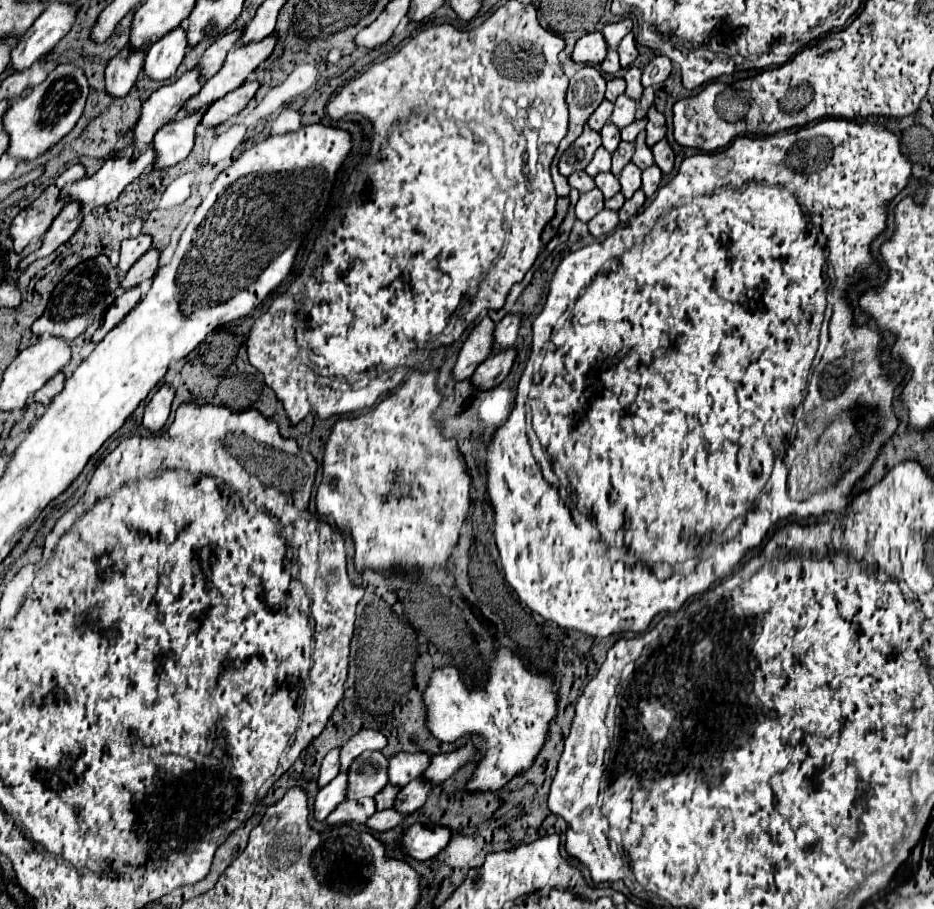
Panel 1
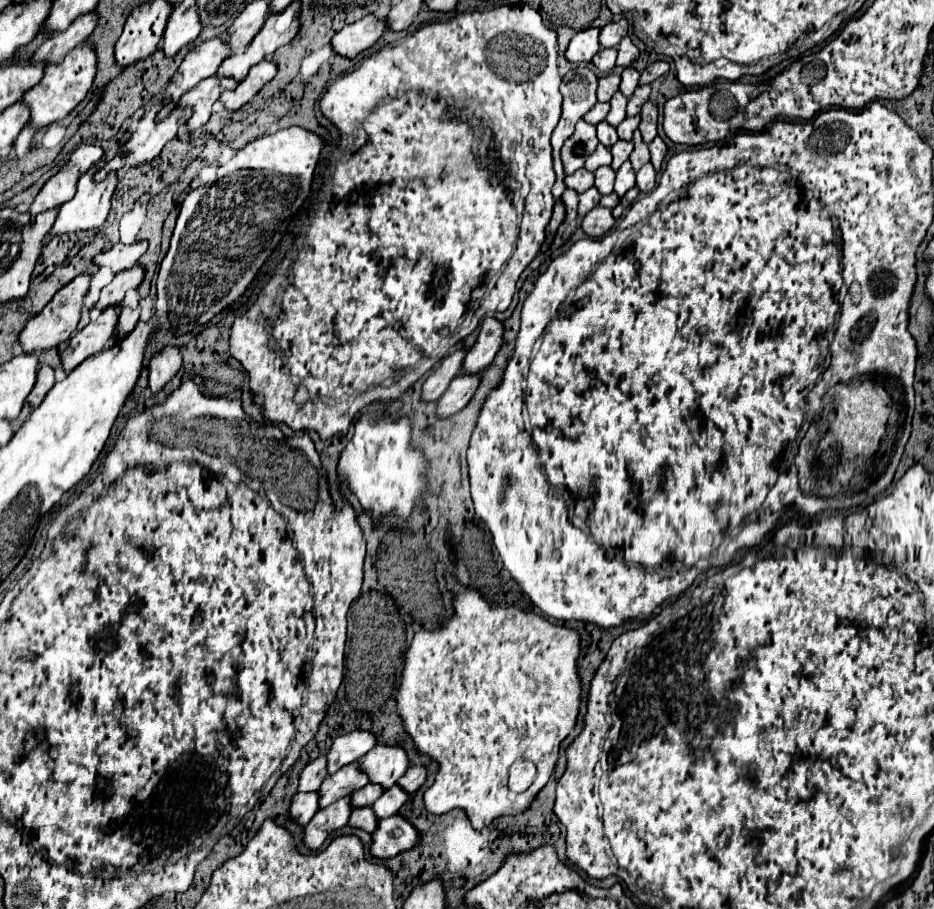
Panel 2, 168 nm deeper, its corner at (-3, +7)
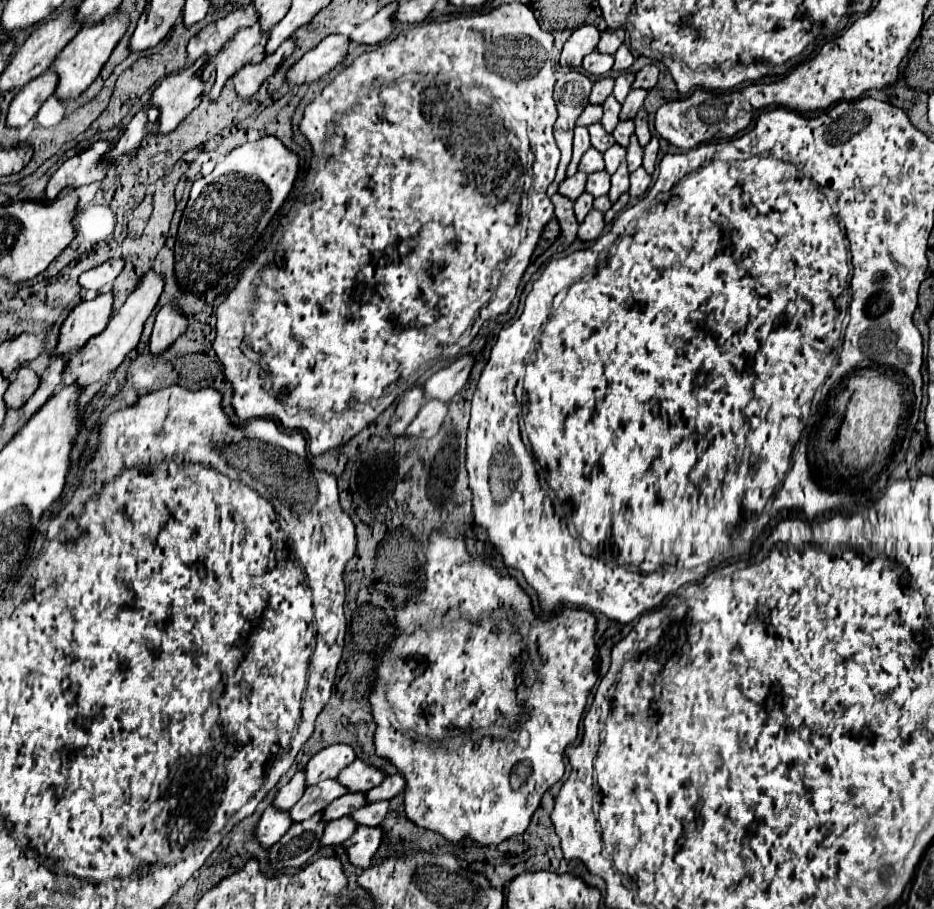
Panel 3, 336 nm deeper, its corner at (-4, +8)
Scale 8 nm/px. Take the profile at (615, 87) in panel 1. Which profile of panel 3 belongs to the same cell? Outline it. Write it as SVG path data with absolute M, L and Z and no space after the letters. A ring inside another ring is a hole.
M605 76L605 78L597 80L597 82L593 84L589 102L591 102L591 104L603 104L605 98L607 98L607 96L611 94L611 90L613 90L613 82L615 82L613 76Z

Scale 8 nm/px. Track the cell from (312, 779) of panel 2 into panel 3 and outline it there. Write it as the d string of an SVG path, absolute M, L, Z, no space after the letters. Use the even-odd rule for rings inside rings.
M299 770L285 786L281 786L279 792L277 792L277 796L275 796L275 800L271 802L271 806L277 808L277 810L281 810L281 812L289 810L301 798L301 792L305 790L303 776L305 776L303 770Z

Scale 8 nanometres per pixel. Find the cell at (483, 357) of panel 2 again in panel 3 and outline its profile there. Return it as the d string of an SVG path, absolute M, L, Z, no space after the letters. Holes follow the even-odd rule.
M463 356L463 358L455 360L453 364L431 374L427 378L427 382L423 384L425 400L429 402L429 400L437 398L439 402L449 402L459 390L463 390L473 364L475 364L473 356Z

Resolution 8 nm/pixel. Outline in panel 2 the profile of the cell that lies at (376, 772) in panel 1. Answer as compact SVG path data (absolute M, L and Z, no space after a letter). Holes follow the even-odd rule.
M354 761L350 765L346 765L344 769L340 769L334 775L328 775L324 779L324 783L320 785L318 793L320 793L320 807L326 807L334 801L338 801L340 797L352 795L356 789L368 785L370 779L368 775L360 769L360 761Z

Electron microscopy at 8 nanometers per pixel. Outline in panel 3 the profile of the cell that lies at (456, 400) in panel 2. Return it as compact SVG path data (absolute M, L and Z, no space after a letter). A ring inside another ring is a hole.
M437 400L421 406L415 420L407 426L405 436L409 438L433 438L439 432L439 426L447 414L447 404L437 404Z

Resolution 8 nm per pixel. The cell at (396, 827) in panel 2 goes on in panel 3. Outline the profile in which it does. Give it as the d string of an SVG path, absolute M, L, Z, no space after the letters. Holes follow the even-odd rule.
M357 828L349 840L345 840L343 848L347 858L357 868L369 868L373 854L381 844L381 828Z

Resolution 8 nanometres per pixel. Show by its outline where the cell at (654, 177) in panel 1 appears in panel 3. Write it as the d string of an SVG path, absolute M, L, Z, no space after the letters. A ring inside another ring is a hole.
M637 168L635 172L631 172L629 182L631 182L631 186L629 186L631 198L639 198L639 196L643 196L647 192L647 188L651 184L651 176L643 168Z

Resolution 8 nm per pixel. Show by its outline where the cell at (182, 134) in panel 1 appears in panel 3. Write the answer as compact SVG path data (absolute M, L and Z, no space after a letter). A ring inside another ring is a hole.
M255 22L249 28L237 30L225 48L217 54L217 58L211 60L205 68L205 80L215 72L215 84L211 88L211 98L215 100L225 86L225 82L243 66L249 62L261 62L265 58L265 44L267 44L267 32L261 30L261 24Z

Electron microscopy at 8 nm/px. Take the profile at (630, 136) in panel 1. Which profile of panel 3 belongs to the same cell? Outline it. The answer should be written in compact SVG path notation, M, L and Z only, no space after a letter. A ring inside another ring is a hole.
M627 120L627 122L619 122L617 128L613 130L613 138L617 140L619 146L627 146L627 144L629 144L629 136L633 134L633 130L635 130L635 124L633 124L631 120Z

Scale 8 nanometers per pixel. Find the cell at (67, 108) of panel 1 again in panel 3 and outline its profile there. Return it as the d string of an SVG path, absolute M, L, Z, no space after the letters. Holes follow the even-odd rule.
M113 12L113 14L105 16L103 20L99 20L93 26L85 26L61 50L61 54L55 58L55 62L51 66L57 72L57 76L59 76L59 84L57 84L55 96L59 96L59 98L79 98L79 94L99 76L103 64L109 60L113 48L121 42L121 38L125 36L127 28L129 28L129 18L119 14L119 12Z

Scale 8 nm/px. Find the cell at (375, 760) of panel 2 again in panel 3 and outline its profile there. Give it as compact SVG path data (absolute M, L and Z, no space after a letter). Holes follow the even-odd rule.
M363 760L351 762L347 768L343 768L337 776L337 782L347 788L347 792L367 792L369 788L381 784L383 772L365 764Z

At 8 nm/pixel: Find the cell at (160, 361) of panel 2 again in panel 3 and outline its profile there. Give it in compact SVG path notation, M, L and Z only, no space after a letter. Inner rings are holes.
M165 304L159 310L153 326L153 334L149 342L151 354L165 352L165 348L169 348L169 344L185 332L185 328L187 328L187 316L181 310L177 310L173 304Z

